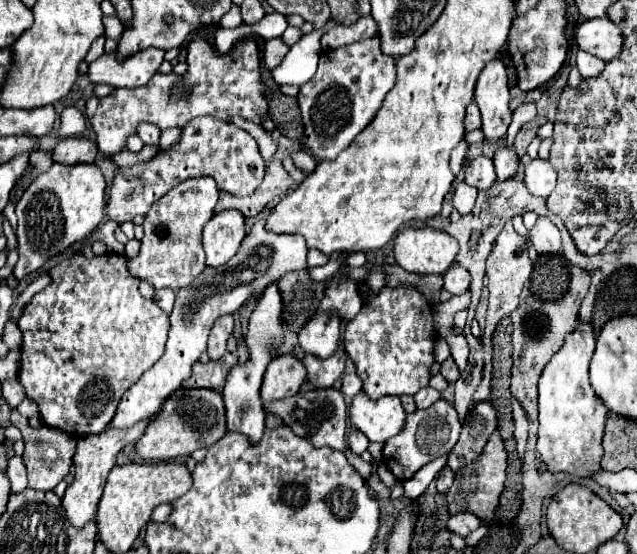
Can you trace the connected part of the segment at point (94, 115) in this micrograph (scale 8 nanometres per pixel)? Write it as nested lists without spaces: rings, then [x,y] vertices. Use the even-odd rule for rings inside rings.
[[[199,31],[187,45],[186,62],[188,69],[185,75],[155,73],[143,87],[113,89],[107,97],[87,99],[87,119],[97,135],[101,155],[113,157],[127,149],[127,139],[137,133],[141,123],[153,123],[159,129],[169,129],[185,127],[195,117],[211,115],[227,123],[233,117],[243,117],[261,127],[261,121],[269,115],[269,103],[261,69],[261,51],[255,39],[243,39],[227,53],[219,53],[205,31]]]

